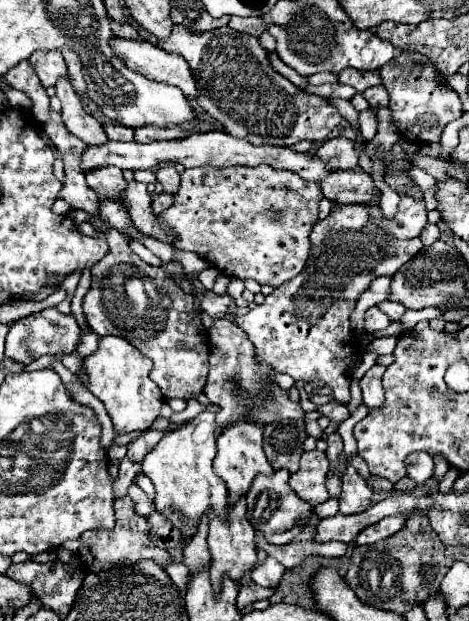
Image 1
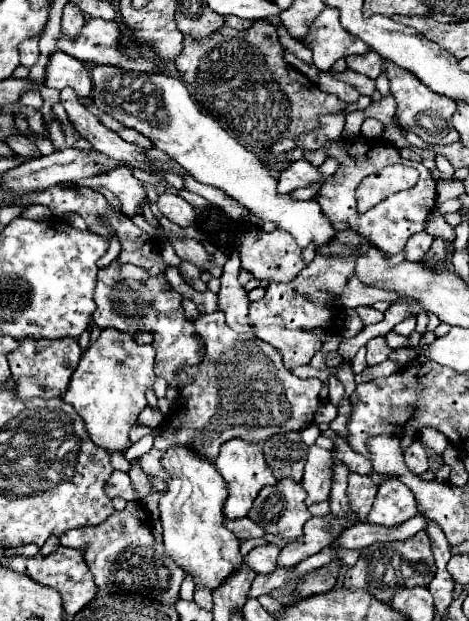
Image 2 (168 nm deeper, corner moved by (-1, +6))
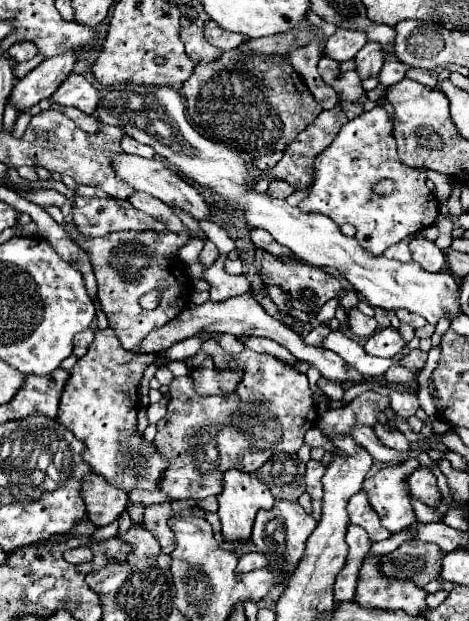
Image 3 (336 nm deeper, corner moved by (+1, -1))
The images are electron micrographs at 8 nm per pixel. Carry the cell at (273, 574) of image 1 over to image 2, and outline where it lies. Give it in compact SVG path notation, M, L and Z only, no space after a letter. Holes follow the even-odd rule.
M273 543L261 545L261 547L255 547L253 551L249 551L249 555L245 555L245 563L255 573L271 573L277 569L277 555L279 555L277 545L273 545Z

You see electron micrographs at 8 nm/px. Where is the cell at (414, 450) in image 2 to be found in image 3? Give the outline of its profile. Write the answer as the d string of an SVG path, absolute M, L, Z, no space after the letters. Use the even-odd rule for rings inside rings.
M419 466L411 476L409 476L409 490L413 496L417 496L421 502L427 506L437 506L439 504L439 490L437 490L437 478L427 466Z

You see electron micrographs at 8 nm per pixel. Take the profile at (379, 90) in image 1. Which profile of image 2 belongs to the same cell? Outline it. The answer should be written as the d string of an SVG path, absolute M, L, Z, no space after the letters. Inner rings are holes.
M347 69L343 73L331 73L331 75L335 79L339 79L339 81L343 81L343 83L355 87L359 91L359 95L373 95L373 91L375 91L375 81L373 79L369 79L365 75L359 75L359 73L351 71L351 69Z

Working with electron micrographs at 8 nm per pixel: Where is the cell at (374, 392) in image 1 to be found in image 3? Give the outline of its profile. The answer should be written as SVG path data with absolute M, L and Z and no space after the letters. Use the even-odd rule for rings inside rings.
M387 326L375 332L365 342L365 352L371 356L379 356L379 358L393 358L395 354L401 352L403 346L405 346L405 340L401 338L401 334L393 326Z

